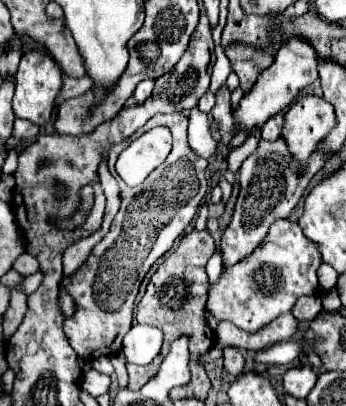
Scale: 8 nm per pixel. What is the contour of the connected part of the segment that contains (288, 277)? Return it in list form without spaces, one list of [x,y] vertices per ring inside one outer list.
[[[277,220],[271,224],[265,242],[251,256],[221,274],[221,280],[209,290],[207,308],[219,320],[229,320],[247,332],[255,332],[279,314],[289,312],[299,296],[321,292],[317,286],[319,264],[321,254],[317,246],[305,238],[301,226],[291,220]]]

